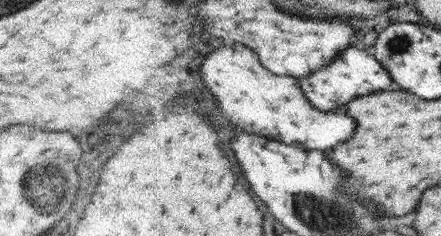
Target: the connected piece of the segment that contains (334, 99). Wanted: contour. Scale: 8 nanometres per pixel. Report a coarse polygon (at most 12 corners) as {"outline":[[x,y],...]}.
{"outline":[[355,45],[300,78],[316,107],[343,111],[360,96],[397,88]]}

